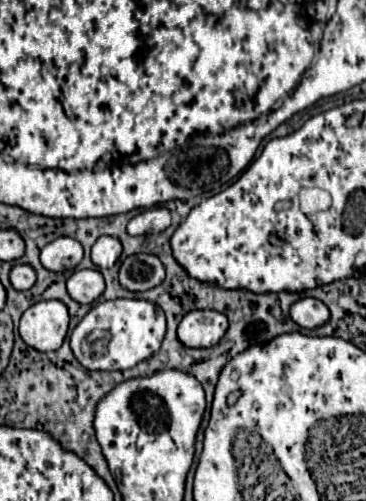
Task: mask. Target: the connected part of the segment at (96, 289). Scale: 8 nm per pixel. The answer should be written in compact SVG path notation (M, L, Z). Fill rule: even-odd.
M77 270L67 280L69 296L79 304L91 304L105 290L105 280L99 270Z

